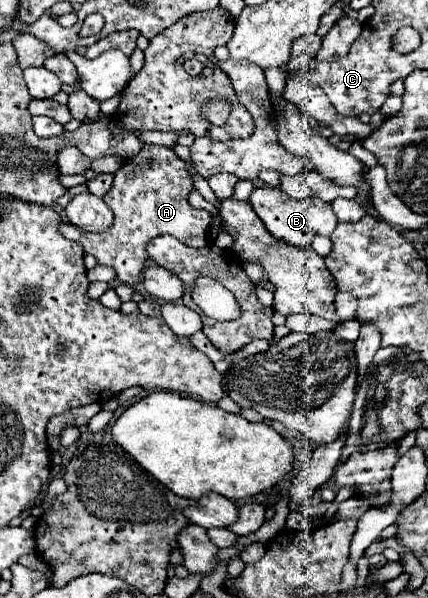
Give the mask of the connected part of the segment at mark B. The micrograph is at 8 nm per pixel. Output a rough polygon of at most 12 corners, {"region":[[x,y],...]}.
{"region":[[256,187],[250,205],[266,229],[312,247],[338,219],[322,199]]}

